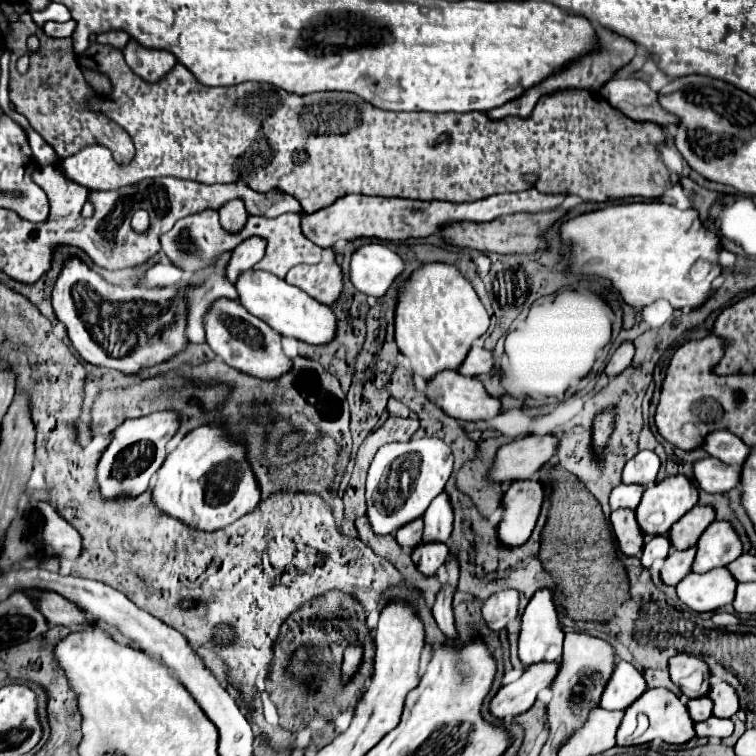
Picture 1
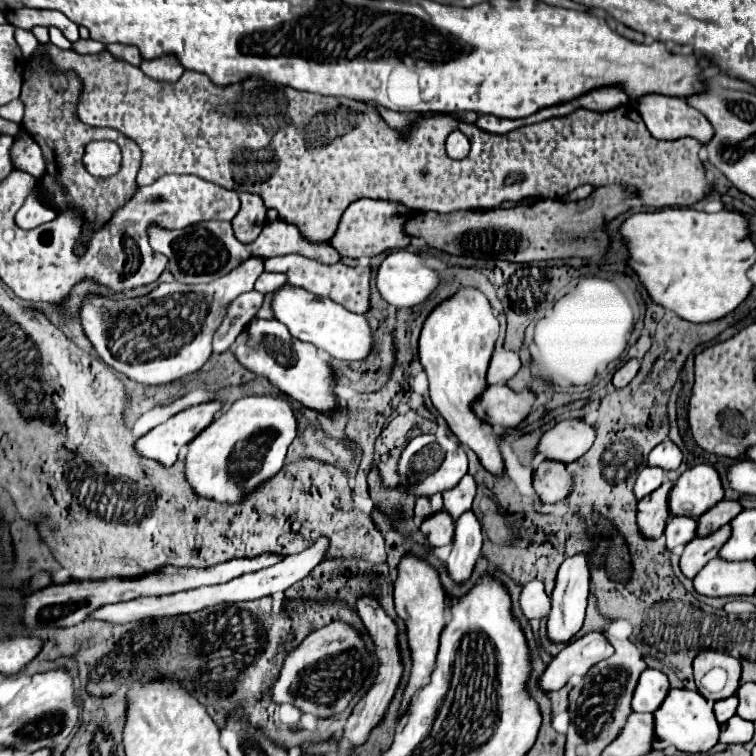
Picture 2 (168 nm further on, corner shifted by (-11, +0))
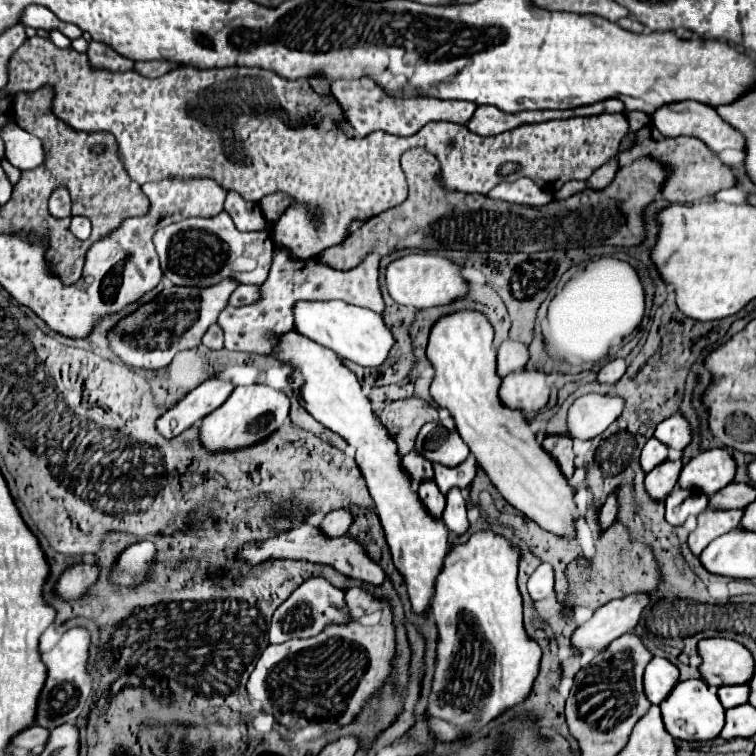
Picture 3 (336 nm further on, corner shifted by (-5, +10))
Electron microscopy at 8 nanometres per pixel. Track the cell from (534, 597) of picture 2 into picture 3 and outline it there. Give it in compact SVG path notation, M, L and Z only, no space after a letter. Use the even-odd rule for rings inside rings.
M542 563L528 579L528 591L534 601L548 597L554 591L554 569L550 563Z

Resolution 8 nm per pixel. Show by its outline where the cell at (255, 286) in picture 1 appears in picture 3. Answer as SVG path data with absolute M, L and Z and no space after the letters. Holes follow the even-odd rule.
M300 301L294 307L294 321L298 333L310 337L322 347L332 349L341 361L348 359L362 367L382 365L394 345L394 335L390 333L390 329L386 329L382 315L364 307L354 307L344 301L322 301L322 303Z

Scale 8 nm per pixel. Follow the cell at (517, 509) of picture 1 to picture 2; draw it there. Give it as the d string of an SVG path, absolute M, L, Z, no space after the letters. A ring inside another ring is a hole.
M542 461L534 471L534 491L542 505L552 505L562 501L572 485L572 477L564 463Z

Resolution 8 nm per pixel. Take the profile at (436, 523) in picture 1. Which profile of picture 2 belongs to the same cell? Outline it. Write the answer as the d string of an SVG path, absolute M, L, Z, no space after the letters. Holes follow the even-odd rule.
M464 475L464 479L454 489L442 493L442 497L444 497L444 511L452 517L454 523L464 511L470 511L474 495L476 495L476 483L474 483L472 475Z

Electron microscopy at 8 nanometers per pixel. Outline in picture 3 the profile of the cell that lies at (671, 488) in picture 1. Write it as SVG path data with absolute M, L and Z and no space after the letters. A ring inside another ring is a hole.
M726 449L702 451L684 465L678 485L684 489L698 489L706 495L714 495L732 483L736 475L736 461Z

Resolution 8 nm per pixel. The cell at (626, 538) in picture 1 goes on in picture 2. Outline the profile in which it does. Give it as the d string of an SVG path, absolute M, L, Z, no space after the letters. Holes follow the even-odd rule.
M662 485L652 495L638 501L636 523L638 523L638 531L640 531L640 535L644 535L644 539L658 539L664 533L664 525L670 515L668 513L670 487L672 485Z

